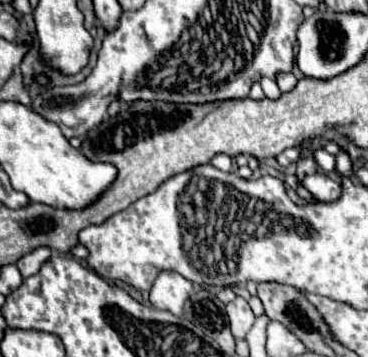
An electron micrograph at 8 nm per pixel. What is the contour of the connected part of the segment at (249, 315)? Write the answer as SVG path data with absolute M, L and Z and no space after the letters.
M237 297L233 303L227 305L227 315L229 315L229 323L231 323L231 333L235 339L245 339L245 335L249 333L249 329L255 323L255 315L249 309L247 301Z

